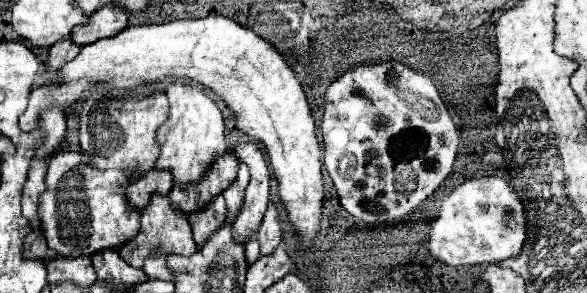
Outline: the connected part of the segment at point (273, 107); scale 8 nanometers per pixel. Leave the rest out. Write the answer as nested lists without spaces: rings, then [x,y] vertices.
[[[207,16],[199,20],[175,20],[169,24],[145,24],[145,26],[129,26],[123,32],[119,32],[113,38],[103,38],[93,44],[87,44],[81,48],[79,56],[67,62],[57,78],[49,86],[39,86],[29,98],[27,110],[19,116],[21,130],[29,132],[37,126],[39,114],[43,108],[49,108],[51,104],[57,104],[63,112],[69,112],[75,102],[83,102],[87,96],[87,90],[95,88],[97,82],[101,82],[111,92],[123,92],[137,88],[147,82],[155,80],[179,80],[179,78],[191,78],[195,82],[201,82],[215,90],[225,104],[233,110],[237,128],[241,128],[251,138],[265,144],[267,154],[271,158],[271,166],[277,174],[279,182],[279,196],[281,202],[287,208],[289,220],[297,228],[299,236],[303,236],[303,244],[309,246],[313,242],[313,236],[319,230],[319,218],[321,218],[321,200],[323,200],[323,180],[321,180],[321,148],[315,136],[315,124],[313,116],[305,98],[305,92],[295,76],[295,72],[285,64],[281,54],[263,38],[259,38],[255,32],[239,26],[237,22],[225,18],[225,16]]]

